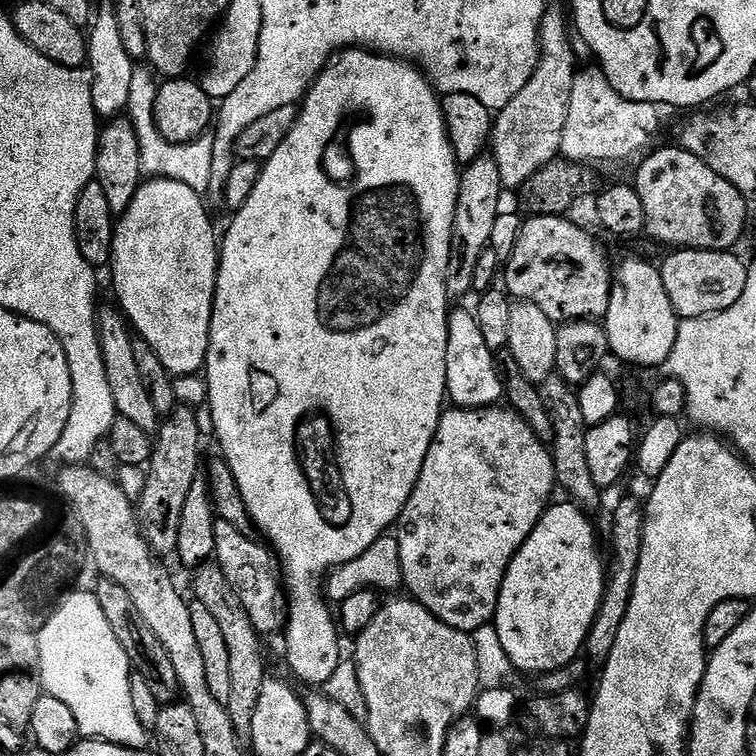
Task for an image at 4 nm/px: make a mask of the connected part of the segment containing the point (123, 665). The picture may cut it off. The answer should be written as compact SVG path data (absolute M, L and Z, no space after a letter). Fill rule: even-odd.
M73 590L56 605L51 616L39 629L40 666L43 691L70 706L78 718L81 737L121 744L123 748L147 749L149 729L138 722L134 701L130 698L130 682L134 675L128 651L114 638L95 591Z

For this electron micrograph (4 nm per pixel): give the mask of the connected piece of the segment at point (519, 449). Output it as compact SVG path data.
M449 407L440 417L438 430L434 434L434 442L430 442L426 462L422 462L422 474L418 478L416 489L410 494L400 515L398 521L400 532L395 533L400 547L400 569L404 575L402 584L405 589L408 587L407 595L426 610L430 610L430 614L434 614L439 620L446 622L446 626L454 626L454 630L476 634L479 628L486 627L488 623L489 627L497 619L496 607L506 570L512 559L518 554L520 547L530 538L530 534L538 526L538 522L544 517L545 512L549 511L548 499L551 498L552 491L557 491L557 488L556 471L549 445L541 442L534 434L534 430L530 430L528 423L517 412L512 411L511 407Z

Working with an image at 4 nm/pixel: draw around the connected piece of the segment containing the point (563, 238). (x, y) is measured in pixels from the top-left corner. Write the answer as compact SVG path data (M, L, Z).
M529 215L523 221L516 244L510 248L512 257L507 257L502 272L502 284L513 301L533 304L550 319L557 322L603 318L608 314L612 293L613 265L608 265L604 248L584 228L564 216Z

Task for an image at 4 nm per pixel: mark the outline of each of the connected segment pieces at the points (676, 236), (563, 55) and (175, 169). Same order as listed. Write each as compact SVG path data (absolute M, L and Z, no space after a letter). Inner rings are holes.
M682 147L660 148L651 152L639 161L640 169L634 179L634 187L638 190L638 198L642 198L646 214L644 232L660 244L669 244L667 247L672 250L701 248L726 252L735 249L748 224L750 204L744 195L730 186L726 178L714 174L706 162Z
M545 7L544 17L540 23L540 61L526 86L510 98L507 106L495 113L490 141L490 155L496 161L498 174L502 178L505 189L523 189L525 182L534 178L538 170L542 170L549 162L561 155L563 131L566 130L567 111L570 107L571 87L578 73L578 57L573 48L573 33L570 31L570 20L560 8Z
M138 70L134 74L134 82L130 82L130 102L126 113L127 119L131 120L134 126L134 134L138 134L138 150L142 154L142 173L148 178L182 182L195 192L207 193L214 162L214 139L211 135L205 134L192 144L175 144L166 142L166 138L158 134L158 126L154 122L154 98L158 84L157 81L152 81L153 73L148 72Z

